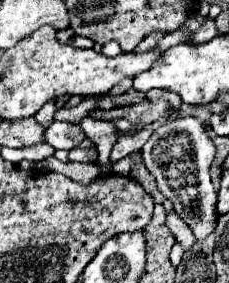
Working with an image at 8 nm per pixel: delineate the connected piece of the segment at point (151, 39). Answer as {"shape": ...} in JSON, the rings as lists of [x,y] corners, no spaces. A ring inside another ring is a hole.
{"shape":[[[155,31],[155,33],[149,33],[137,47],[135,47],[135,51],[145,51],[145,49],[151,49],[151,47],[155,47],[157,45],[157,41],[163,37],[165,33],[163,31]]]}

